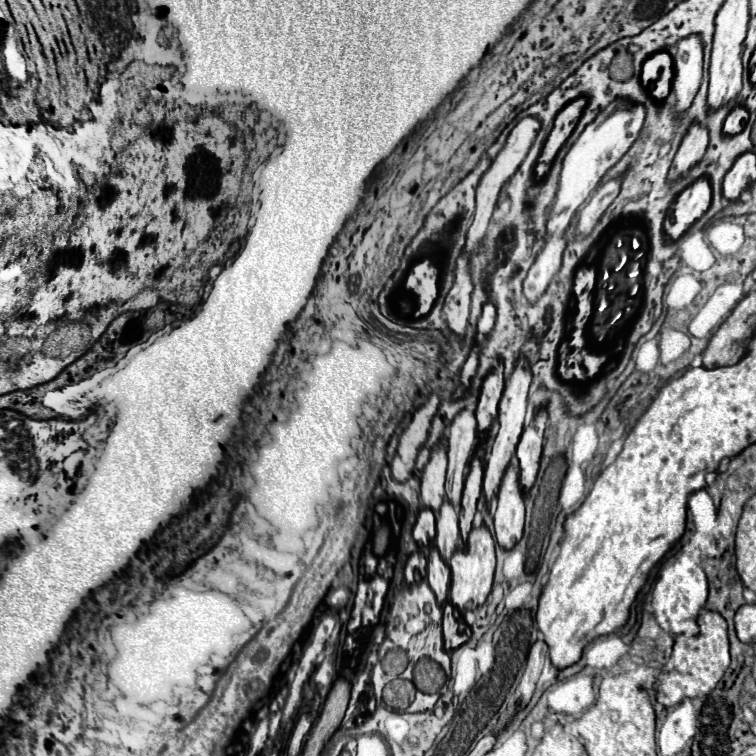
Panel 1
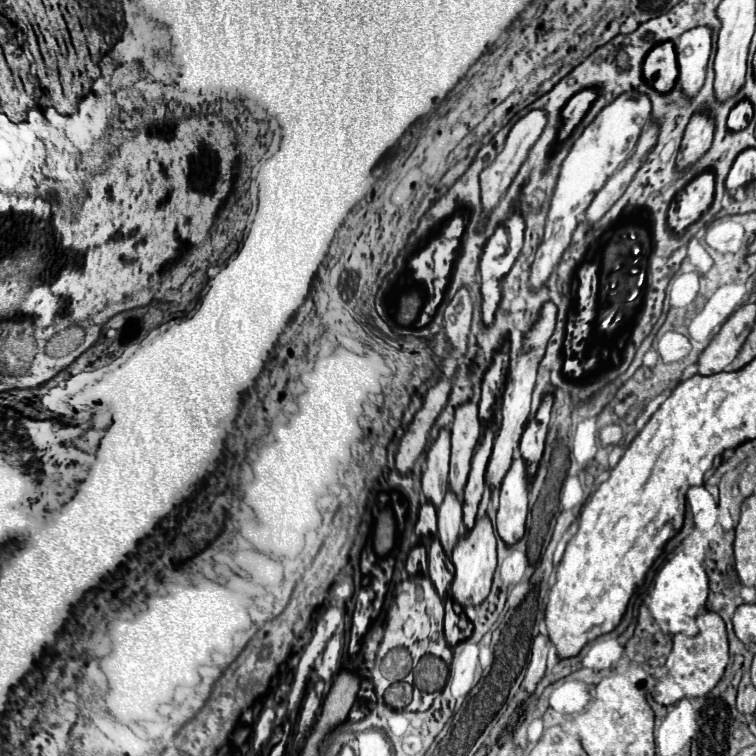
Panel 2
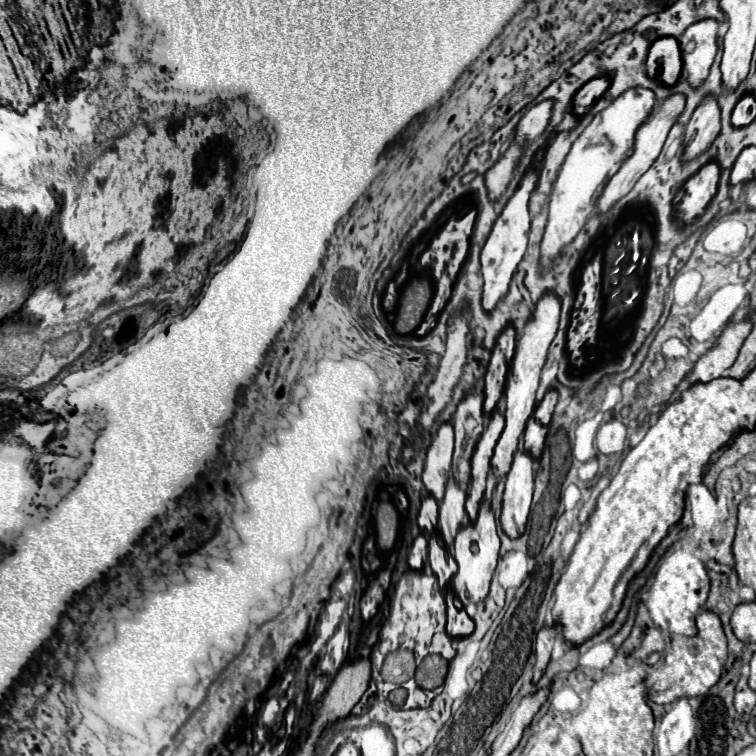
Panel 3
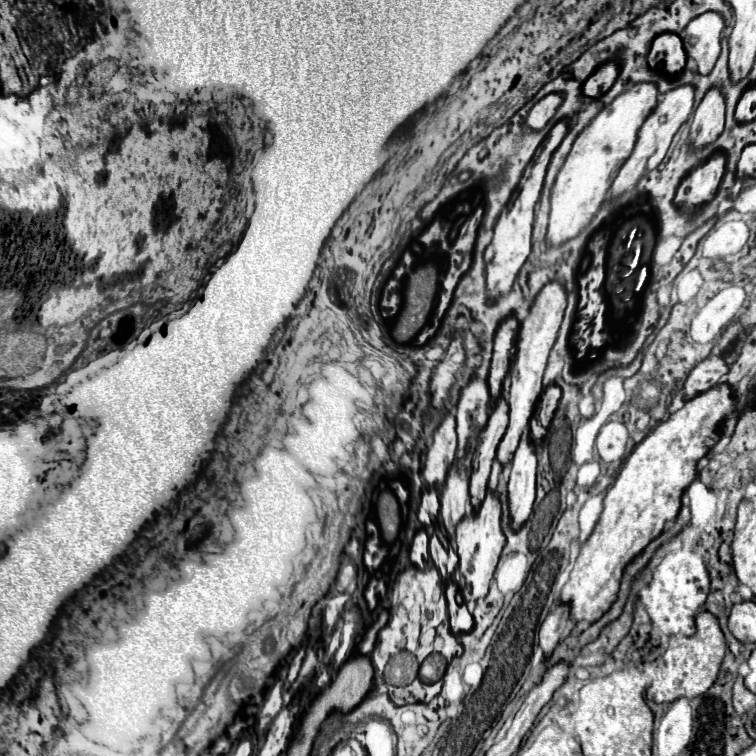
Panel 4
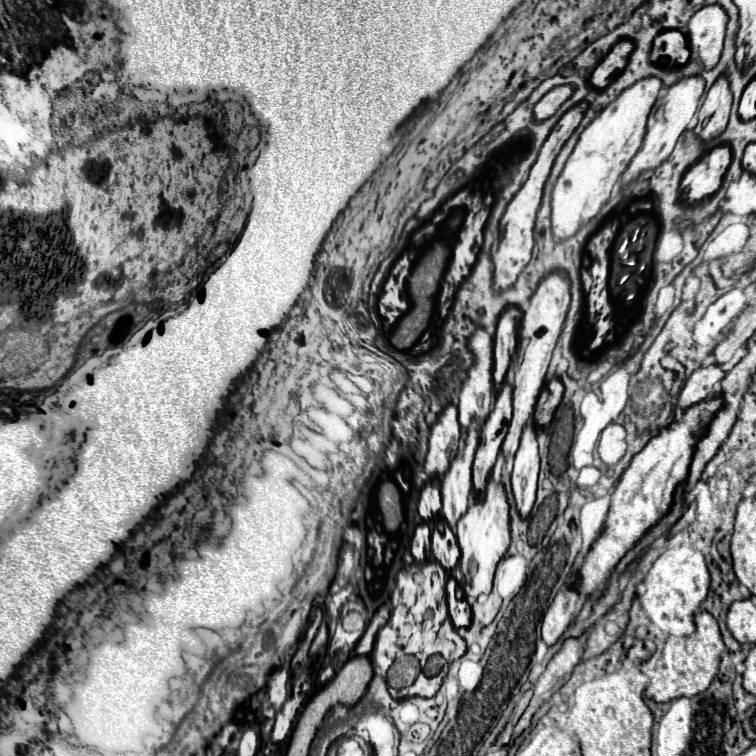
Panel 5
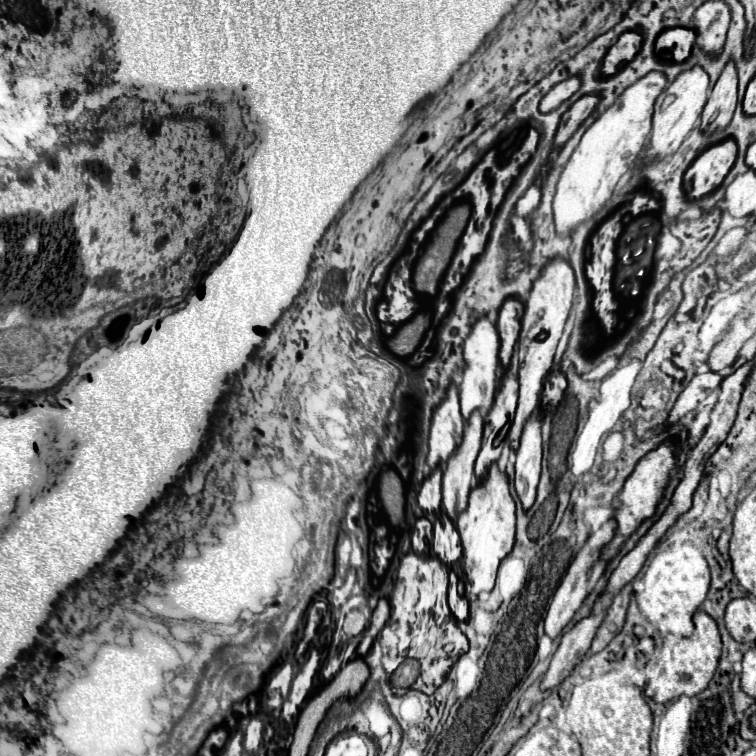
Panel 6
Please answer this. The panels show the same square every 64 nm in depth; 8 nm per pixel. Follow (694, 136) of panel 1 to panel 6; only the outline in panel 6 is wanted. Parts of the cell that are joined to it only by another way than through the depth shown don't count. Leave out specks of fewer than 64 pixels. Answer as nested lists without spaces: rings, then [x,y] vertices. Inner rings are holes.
[[[728,62],[724,72],[720,74],[718,82],[712,88],[712,94],[706,102],[706,118],[710,114],[710,122],[704,128],[704,132],[712,134],[716,130],[724,130],[734,114],[736,102],[738,102],[738,78],[736,78],[736,68],[734,62]]]

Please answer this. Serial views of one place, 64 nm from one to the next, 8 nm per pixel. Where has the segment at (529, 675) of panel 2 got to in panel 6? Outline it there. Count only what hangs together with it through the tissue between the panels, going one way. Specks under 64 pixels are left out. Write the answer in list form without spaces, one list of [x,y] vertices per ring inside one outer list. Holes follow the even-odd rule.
[[[610,518],[606,524],[602,524],[602,528],[600,528],[598,532],[594,532],[594,534],[588,538],[588,542],[584,544],[584,548],[578,552],[578,556],[576,556],[576,558],[574,558],[574,562],[570,564],[570,568],[568,568],[568,572],[566,572],[564,580],[560,582],[560,586],[558,586],[558,590],[556,590],[554,598],[552,598],[552,604],[550,604],[550,608],[548,608],[546,620],[544,620],[544,632],[546,632],[546,636],[550,636],[552,640],[554,640],[556,636],[560,636],[560,634],[562,634],[564,626],[566,626],[566,624],[574,618],[576,610],[582,606],[584,598],[588,596],[588,580],[590,580],[592,566],[596,564],[596,560],[598,560],[598,556],[600,556],[602,546],[604,546],[606,542],[610,542],[610,540],[612,540],[612,536],[614,536],[614,528],[616,528],[616,522],[614,522],[612,518]]]

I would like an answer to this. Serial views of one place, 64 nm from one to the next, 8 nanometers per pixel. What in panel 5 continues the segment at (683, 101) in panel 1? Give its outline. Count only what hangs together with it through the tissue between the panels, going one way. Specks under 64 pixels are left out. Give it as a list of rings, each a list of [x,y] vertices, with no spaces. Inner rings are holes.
[[[704,6],[688,22],[688,48],[702,60],[704,70],[710,70],[718,64],[726,34],[728,14],[720,6]]]

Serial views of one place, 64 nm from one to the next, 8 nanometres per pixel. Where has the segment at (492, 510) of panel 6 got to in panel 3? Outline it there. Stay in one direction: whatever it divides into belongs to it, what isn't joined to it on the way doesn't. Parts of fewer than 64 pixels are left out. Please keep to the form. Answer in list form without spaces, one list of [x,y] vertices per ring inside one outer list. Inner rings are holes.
[[[482,504],[476,522],[462,528],[454,542],[454,560],[458,564],[458,572],[452,578],[452,590],[464,606],[470,602],[480,602],[488,596],[490,580],[492,580],[496,560],[498,560],[498,550],[500,550],[500,538],[498,538],[494,514],[490,510],[490,504]]]

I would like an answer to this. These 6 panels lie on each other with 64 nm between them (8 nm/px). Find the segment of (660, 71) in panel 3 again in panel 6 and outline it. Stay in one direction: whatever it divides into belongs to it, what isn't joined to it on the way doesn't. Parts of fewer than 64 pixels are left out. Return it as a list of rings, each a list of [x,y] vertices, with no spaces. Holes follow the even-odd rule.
[[[668,28],[656,38],[656,56],[668,58],[672,62],[684,62],[692,52],[694,38],[694,30],[690,28]]]

